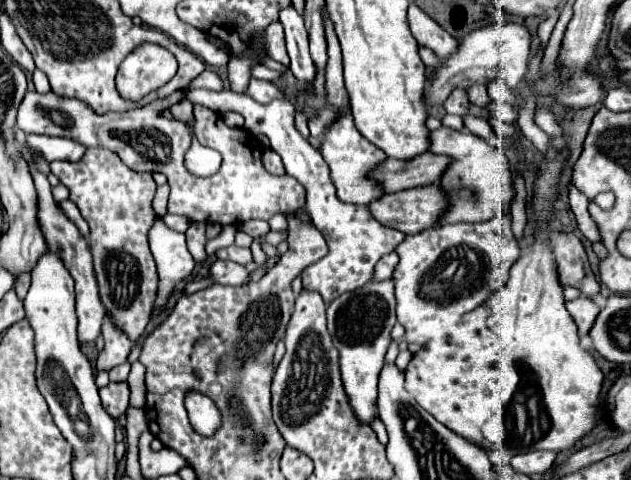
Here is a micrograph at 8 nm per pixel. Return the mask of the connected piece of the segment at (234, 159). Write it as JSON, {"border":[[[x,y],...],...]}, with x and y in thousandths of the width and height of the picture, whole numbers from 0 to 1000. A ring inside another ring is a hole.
{"border":[[[43,190],[30,235],[27,235],[27,265],[40,277],[65,277],[65,281],[84,281],[84,285],[106,285],[106,290],[122,290],[132,306],[166,306],[173,315],[182,315],[192,335],[208,348],[211,356],[233,356],[233,360],[261,360],[268,373],[268,444],[274,448],[290,448],[303,460],[325,460],[325,465],[347,465],[347,469],[382,469],[395,456],[426,456],[436,444],[452,444],[452,440],[474,440],[483,431],[483,390],[477,381],[471,381],[471,373],[458,369],[458,365],[429,365],[423,360],[423,352],[414,340],[414,302],[404,290],[401,277],[391,277],[388,269],[376,269],[376,265],[363,265],[357,260],[353,244],[322,219],[306,219],[306,265],[271,244],[268,235],[261,235],[273,219],[273,206],[284,206],[285,190],[269,200],[242,210],[230,223],[217,223],[198,235],[166,235],[157,240],[151,235],[138,215],[125,210],[125,206],[106,206],[106,202],[94,202],[84,190],[65,198],[59,190]],[[303,281],[315,290],[319,302],[344,310],[353,327],[353,340],[347,348],[347,356],[338,369],[309,369],[303,365],[293,344],[290,344],[290,323],[303,302]]]}

